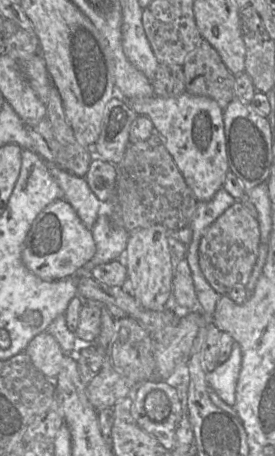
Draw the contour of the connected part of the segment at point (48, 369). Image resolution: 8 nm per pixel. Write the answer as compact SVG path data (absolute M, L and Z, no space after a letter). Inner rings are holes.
M42 332L36 335L23 352L46 378L55 380L59 375L65 354L49 333Z

